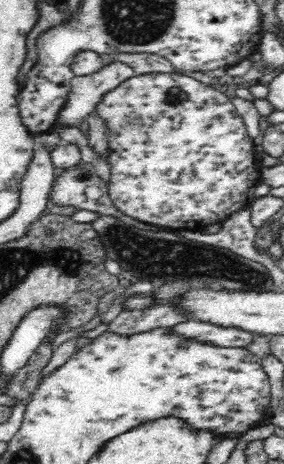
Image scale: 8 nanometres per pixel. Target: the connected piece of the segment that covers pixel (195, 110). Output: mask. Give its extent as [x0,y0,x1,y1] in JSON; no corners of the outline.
[95,73,263,233]

